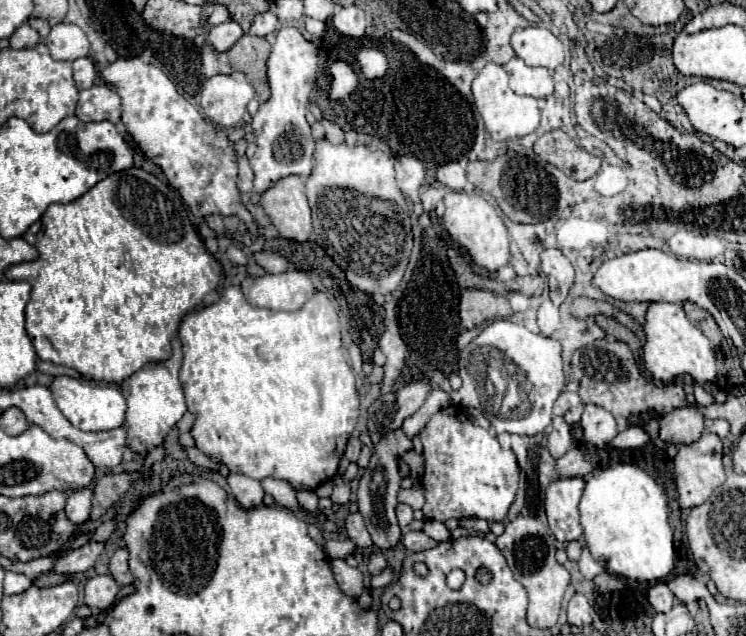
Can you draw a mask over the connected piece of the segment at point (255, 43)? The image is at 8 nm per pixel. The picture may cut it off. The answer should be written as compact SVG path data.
M243 35L227 51L231 69L245 73L261 103L269 99L269 83L267 83L269 53L271 53L271 43L265 37L257 37L257 35Z

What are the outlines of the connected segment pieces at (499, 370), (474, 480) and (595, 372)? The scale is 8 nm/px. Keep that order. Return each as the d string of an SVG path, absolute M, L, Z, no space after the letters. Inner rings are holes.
M497 319L489 323L479 337L475 337L459 355L459 377L461 389L451 393L453 403L461 407L473 407L485 415L485 419L495 427L497 433L515 435L537 435L551 425L553 403L565 387L565 373L561 361L561 345L551 337L531 333L527 327L511 323L507 319Z
M457 407L435 413L419 437L425 457L421 481L425 489L425 519L447 521L451 517L479 517L491 523L507 517L519 481L519 465L511 449L503 449L491 431L473 425L463 409Z
M605 337L589 343L583 349L577 349L571 359L571 379L579 383L577 393L583 403L593 403L613 413L619 431L627 429L629 415L637 415L643 411L657 411L659 415L667 415L675 407L693 407L691 403L687 403L683 387L679 383L663 383L659 387L643 377L631 349L613 337Z

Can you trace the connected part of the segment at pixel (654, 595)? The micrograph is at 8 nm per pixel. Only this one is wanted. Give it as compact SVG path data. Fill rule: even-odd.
M657 583L647 591L647 599L651 603L651 607L659 613L667 613L673 603L675 603L675 595L671 593L671 589L665 583Z

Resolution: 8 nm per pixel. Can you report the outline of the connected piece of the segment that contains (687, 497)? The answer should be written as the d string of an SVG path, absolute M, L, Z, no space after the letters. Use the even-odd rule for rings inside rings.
M705 431L699 441L691 445L681 445L673 465L675 465L675 485L679 493L679 507L681 509L693 509L699 503L705 503L725 481L725 469L723 469L723 445L721 439L715 433Z

